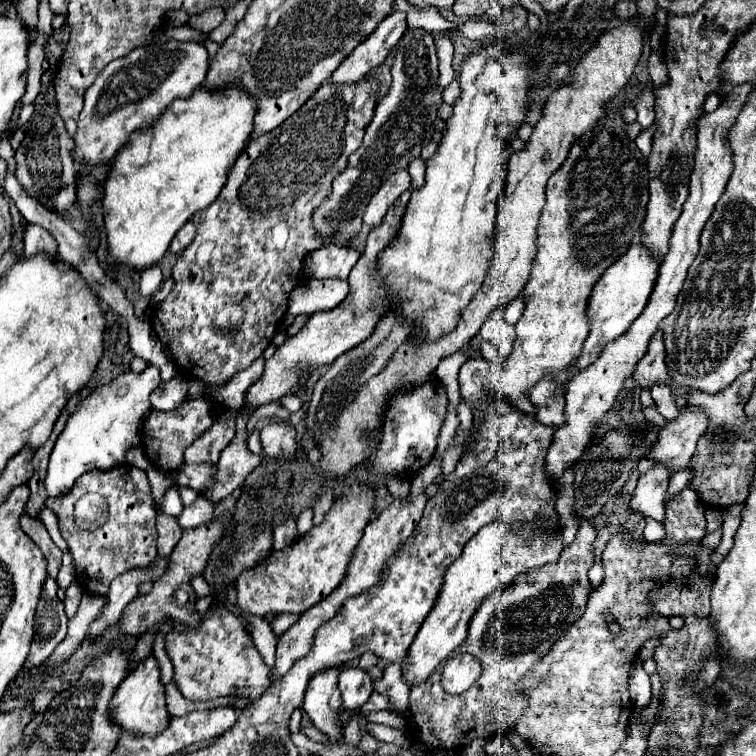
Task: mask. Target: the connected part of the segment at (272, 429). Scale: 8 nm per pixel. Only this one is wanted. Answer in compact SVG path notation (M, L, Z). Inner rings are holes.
M290 420L272 422L260 430L260 444L262 444L262 456L294 456L296 452L296 428L290 424Z

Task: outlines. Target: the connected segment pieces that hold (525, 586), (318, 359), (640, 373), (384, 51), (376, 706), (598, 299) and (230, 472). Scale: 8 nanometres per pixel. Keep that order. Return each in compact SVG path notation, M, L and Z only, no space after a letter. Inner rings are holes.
M580 522L574 542L562 550L562 556L558 562L544 566L544 568L530 570L526 574L520 574L510 588L494 592L490 596L490 600L486 600L482 604L478 614L472 618L468 638L464 640L462 646L458 646L452 652L452 654L468 652L468 654L476 656L478 660L482 660L482 676L480 676L478 684L472 684L464 694L458 694L458 696L444 692L442 682L440 682L442 666L438 666L428 676L428 680L424 680L418 686L412 686L410 714L412 714L414 724L418 726L418 740L426 742L432 748L440 748L440 746L462 748L462 746L468 746L474 738L486 738L486 736L495 734L506 735L508 731L512 730L516 720L522 716L524 708L528 708L528 696L526 696L524 688L520 686L520 682L552 650L556 640L560 640L560 636L564 636L564 632L580 618L580 614L586 608L588 596L592 592L592 584L586 584L586 572L590 570L592 562L594 562L592 546L590 546L590 550L582 546L582 522Z
M408 188L390 206L390 210L384 216L382 224L372 228L372 232L368 234L366 250L364 250L358 264L352 268L352 272L348 276L350 294L346 296L344 304L332 308L332 312L316 312L316 314L312 314L298 334L290 336L282 346L276 348L274 356L270 360L266 360L262 376L246 390L244 408L242 408L244 412L250 412L250 410L254 410L254 408L258 408L262 404L268 404L268 402L276 402L278 398L290 394L290 390L300 382L302 372L318 370L320 366L330 366L338 356L352 350L354 346L358 346L364 338L368 338L372 334L372 330L376 328L376 324L380 320L380 312L384 310L384 304L386 304L386 300L384 300L384 284L378 280L378 276L374 272L374 260L376 260L378 252L384 250L390 244L390 240L396 236L410 194L412 194L412 188Z
M658 330L648 346L646 356L640 360L634 376L638 386L652 386L654 382L666 382L668 372L664 364L666 352L664 352L664 332Z
M394 10L376 26L376 32L372 32L372 36L368 36L368 40L364 40L364 44L360 44L356 52L352 52L352 56L348 56L340 64L340 68L336 68L336 72L332 72L326 84L338 86L358 82L372 68L380 66L386 60L386 56L396 46L404 30L406 30L406 14Z
M373 692L370 700L360 707L360 712L364 712L364 714L379 710L394 710L394 708L392 708L386 696L378 694L377 692Z
M632 244L632 248L624 256L620 256L620 260L616 260L616 264L612 264L604 272L604 276L600 276L588 300L588 308L586 308L590 334L584 342L584 350L580 358L576 360L578 370L590 366L600 356L602 348L608 342L622 336L628 330L628 326L642 314L648 302L648 296L654 288L656 272L658 272L658 262L648 254L648 250L642 244Z
M234 436L234 440L224 448L218 460L218 478L210 486L210 490L204 490L206 496L210 492L210 498L214 502L220 502L224 496L240 488L246 476L262 462L260 454L250 452L246 438L248 436Z

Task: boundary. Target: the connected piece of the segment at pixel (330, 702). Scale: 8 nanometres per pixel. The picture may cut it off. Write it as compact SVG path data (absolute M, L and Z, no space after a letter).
M324 668L322 672L314 674L306 688L302 708L312 718L312 724L316 728L320 728L332 740L338 738L342 734L340 724L336 724L336 708L340 708L338 672Z

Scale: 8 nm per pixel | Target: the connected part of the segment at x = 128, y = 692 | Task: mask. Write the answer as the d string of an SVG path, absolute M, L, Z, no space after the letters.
M148 654L134 672L130 672L130 676L118 686L112 704L110 704L110 716L114 720L118 720L116 724L122 730L134 732L134 734L148 734L148 736L156 736L158 732L162 732L168 722L170 722L170 714L166 710L166 700L164 700L164 684L160 680L160 666L154 654Z

